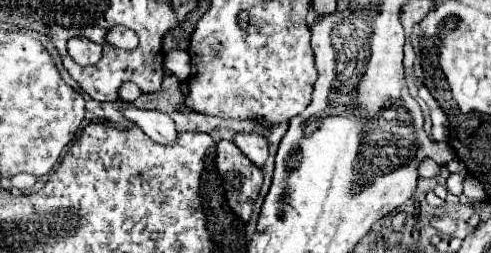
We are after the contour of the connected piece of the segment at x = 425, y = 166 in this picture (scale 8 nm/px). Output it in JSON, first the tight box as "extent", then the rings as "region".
{"extent":[419,159,439,177],"region":[[[423,159],[421,163],[419,163],[419,175],[421,177],[433,177],[433,175],[437,175],[439,173],[439,165],[433,161],[433,159]]]}

